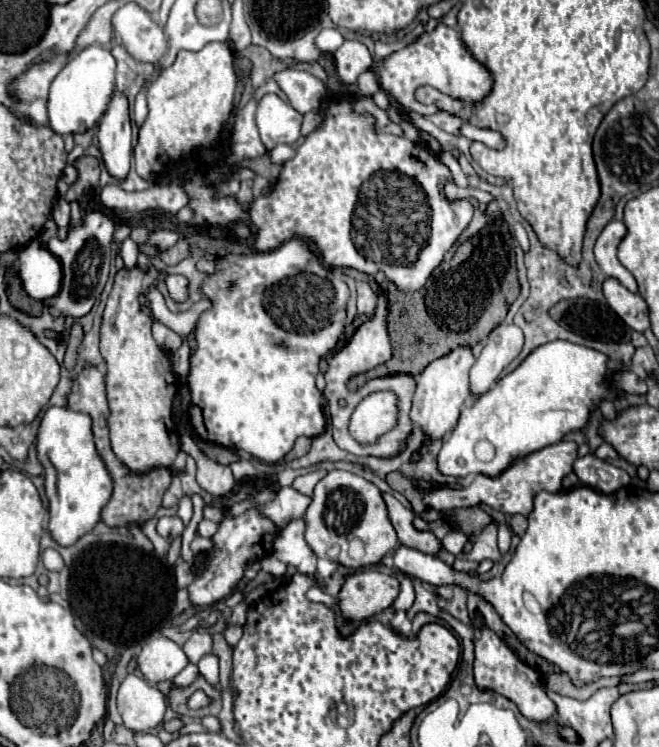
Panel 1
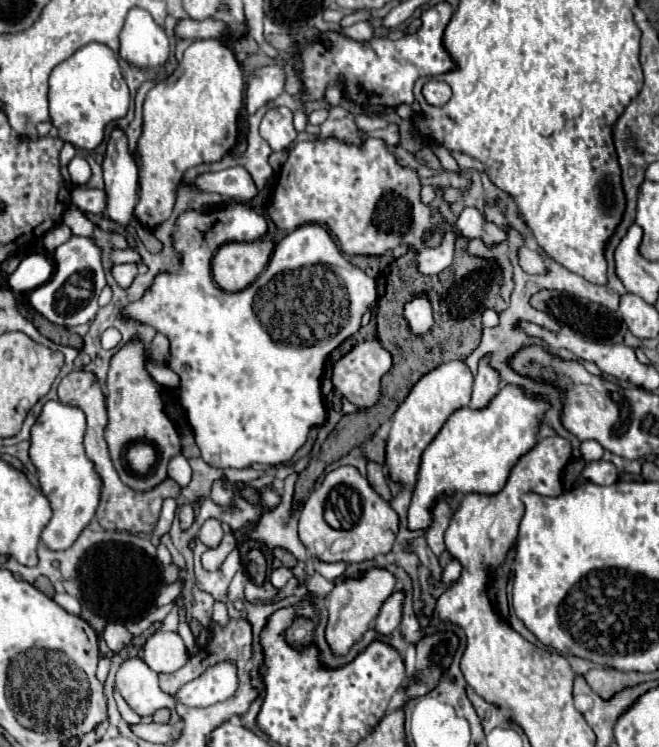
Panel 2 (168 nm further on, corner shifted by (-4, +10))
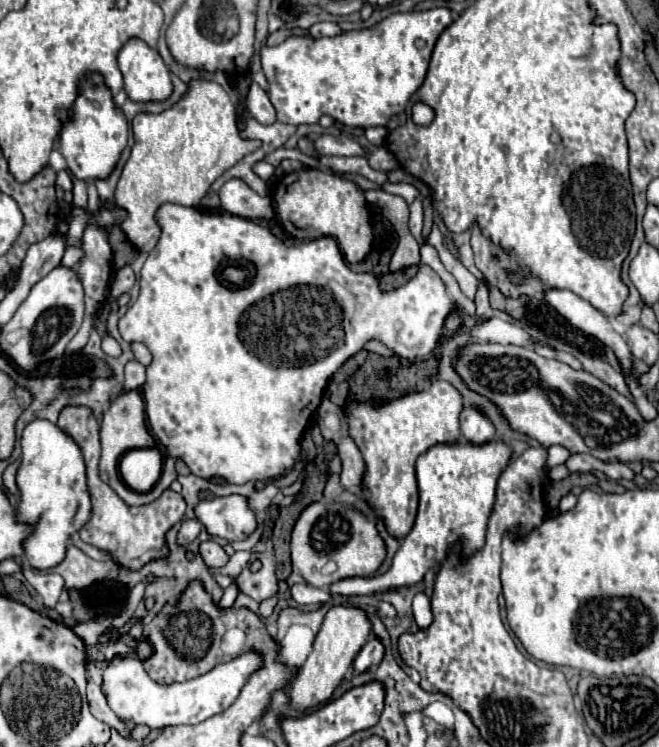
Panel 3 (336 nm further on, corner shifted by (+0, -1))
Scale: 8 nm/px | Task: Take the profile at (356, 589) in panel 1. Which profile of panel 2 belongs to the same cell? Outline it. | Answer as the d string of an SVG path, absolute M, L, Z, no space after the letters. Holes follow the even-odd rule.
M370 566L366 568L358 578L348 578L342 582L336 582L334 590L328 594L328 626L326 626L326 640L330 642L330 648L336 654L346 654L350 646L362 638L362 634L368 630L370 620L380 612L386 598L394 592L396 578L388 568Z

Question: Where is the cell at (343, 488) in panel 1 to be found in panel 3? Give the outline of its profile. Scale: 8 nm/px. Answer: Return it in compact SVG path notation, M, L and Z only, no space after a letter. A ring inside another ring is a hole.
M334 501L312 503L302 511L292 531L290 551L292 565L300 571L304 581L314 587L326 587L346 577L372 577L386 557L386 547L378 535L376 523L366 521L358 511L346 509ZM328 561L334 561L338 569L332 575L324 577L320 569Z

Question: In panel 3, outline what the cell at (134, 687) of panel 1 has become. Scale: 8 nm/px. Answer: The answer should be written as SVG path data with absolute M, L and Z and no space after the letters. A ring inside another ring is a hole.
M248 651L248 653L236 657L228 663L216 665L210 673L200 675L196 679L190 679L190 681L184 681L184 683L160 685L160 683L156 683L148 677L148 673L144 671L140 659L136 659L136 657L114 657L102 673L102 691L106 695L106 701L108 701L110 709L122 721L132 721L136 725L148 725L150 729L164 729L168 725L184 725L184 723L186 725L196 725L196 723L202 723L202 721L226 711L236 701L236 697L240 695L244 683L250 679L252 673L256 673L262 667L262 663L264 661L262 661L262 655L258 651Z

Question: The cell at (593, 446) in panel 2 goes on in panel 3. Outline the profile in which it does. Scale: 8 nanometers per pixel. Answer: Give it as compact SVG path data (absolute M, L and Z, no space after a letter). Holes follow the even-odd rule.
M554 445L554 447L548 449L548 459L546 459L546 463L548 463L548 467L556 467L556 465L566 463L568 457L570 457L570 451L568 451L568 449L564 449L564 447L560 447L560 445Z

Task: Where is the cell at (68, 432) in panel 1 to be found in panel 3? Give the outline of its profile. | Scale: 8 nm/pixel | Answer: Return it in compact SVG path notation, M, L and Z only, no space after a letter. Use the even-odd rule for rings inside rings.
M50 421L30 423L22 433L20 445L22 463L16 475L20 503L16 507L16 519L32 527L32 535L22 543L28 565L44 571L56 567L64 559L70 535L90 519L86 469L80 447Z

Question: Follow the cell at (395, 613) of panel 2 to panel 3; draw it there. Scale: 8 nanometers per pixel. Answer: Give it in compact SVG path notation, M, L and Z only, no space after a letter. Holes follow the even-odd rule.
M368 639L364 643L364 647L360 649L360 653L356 655L354 659L354 665L352 665L352 675L360 675L364 671L368 671L370 667L376 667L384 657L384 647L378 639Z

